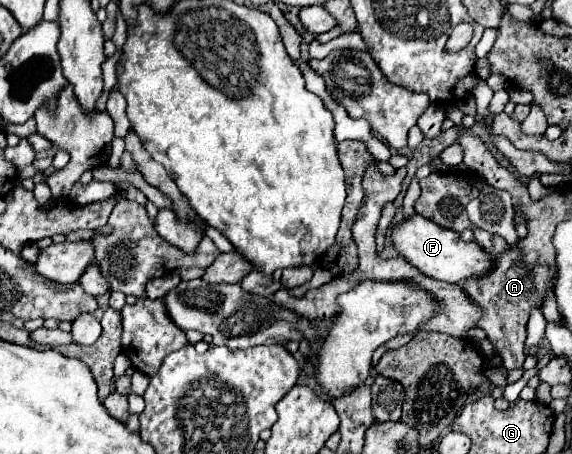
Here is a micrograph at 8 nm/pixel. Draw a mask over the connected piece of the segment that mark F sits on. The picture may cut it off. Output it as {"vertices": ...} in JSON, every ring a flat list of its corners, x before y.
{"vertices":[[414,215,406,221,402,221,392,231,392,241,396,251,408,259,416,269,420,269,424,275,434,277,444,283,464,283,466,279,476,279,488,273,488,269,494,269,494,257,488,255,476,241,462,241,456,231,444,229,434,225,434,221,428,221,426,217]]}

